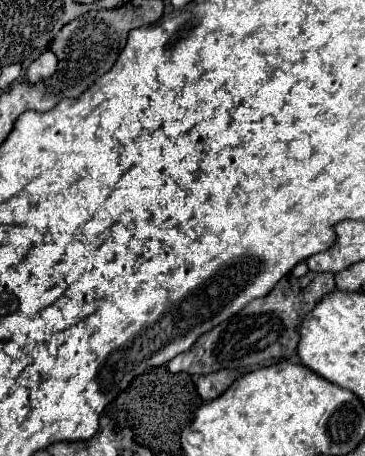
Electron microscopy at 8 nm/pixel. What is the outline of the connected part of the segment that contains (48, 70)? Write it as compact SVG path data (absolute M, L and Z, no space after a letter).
M50 50L42 52L42 54L26 68L26 80L28 80L30 84L36 84L36 82L52 76L52 74L56 72L56 64L58 64L58 60L56 60L56 56L54 56Z

